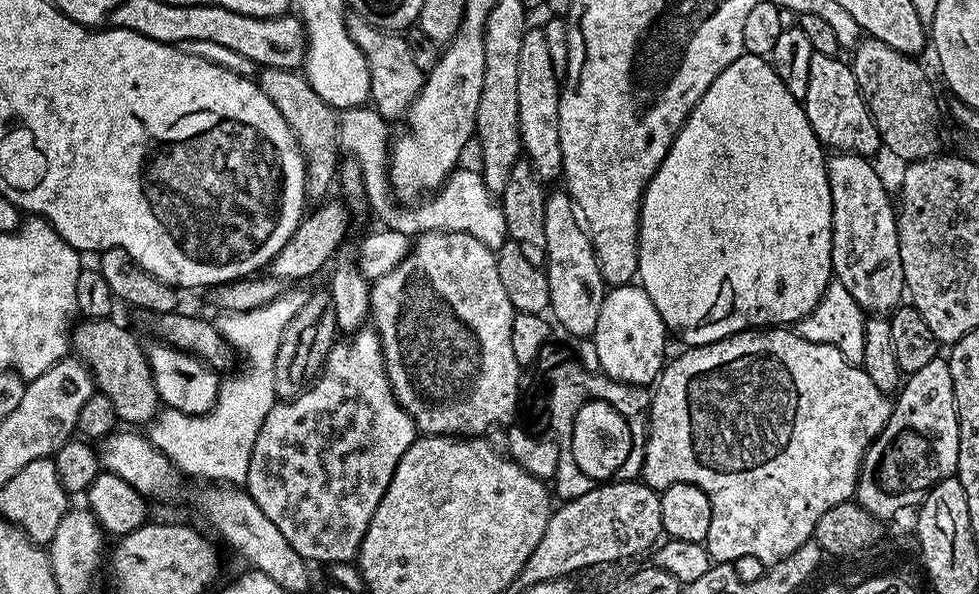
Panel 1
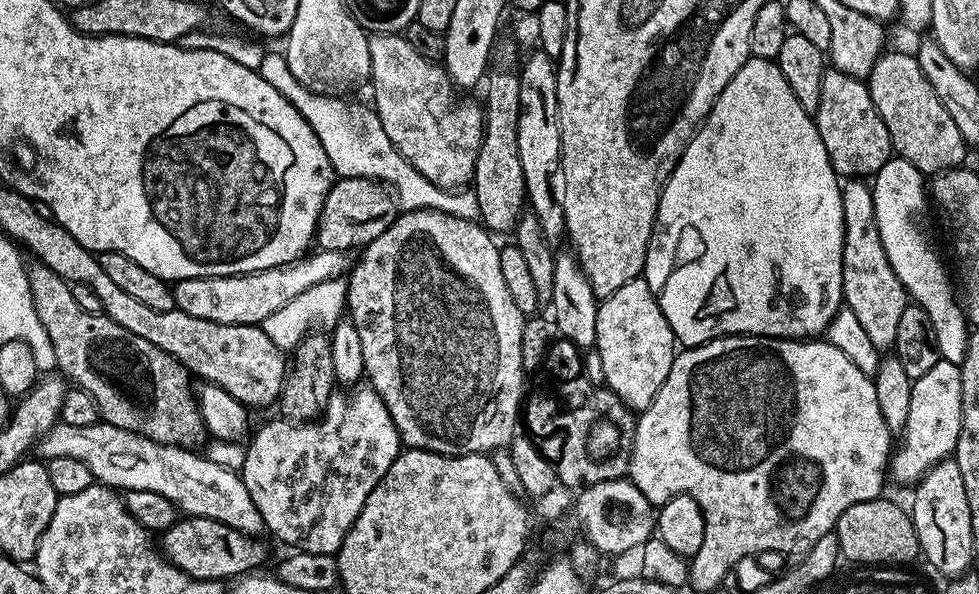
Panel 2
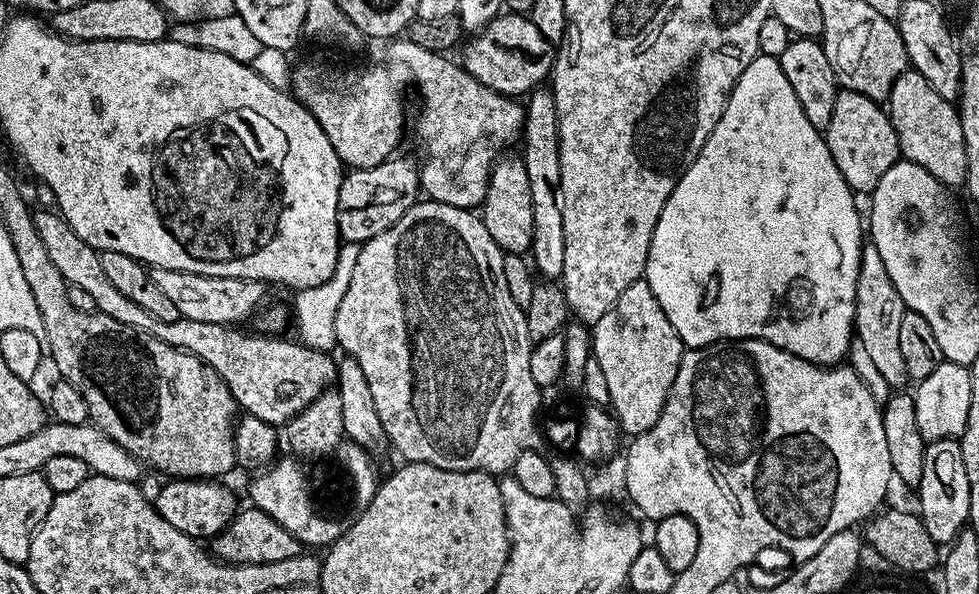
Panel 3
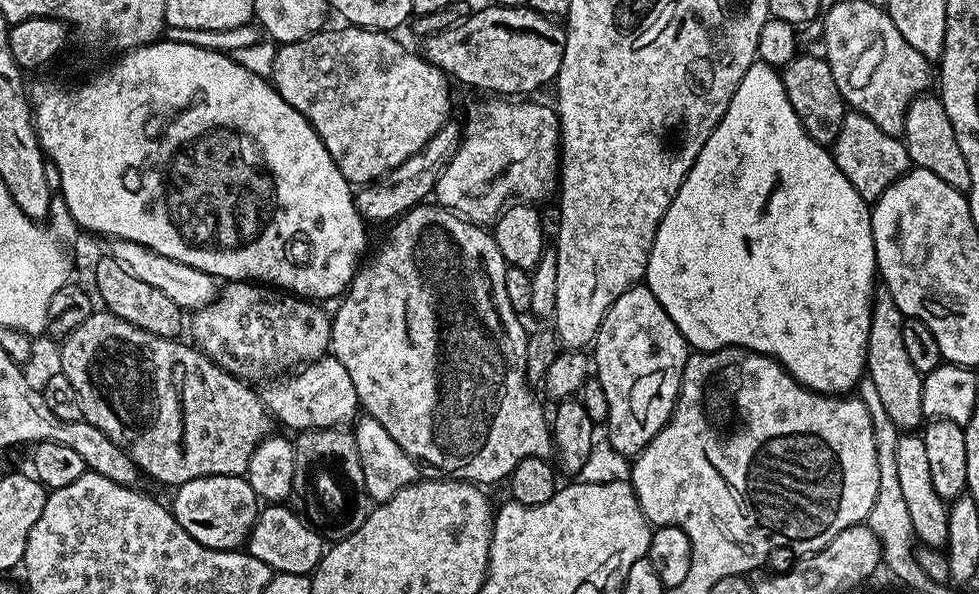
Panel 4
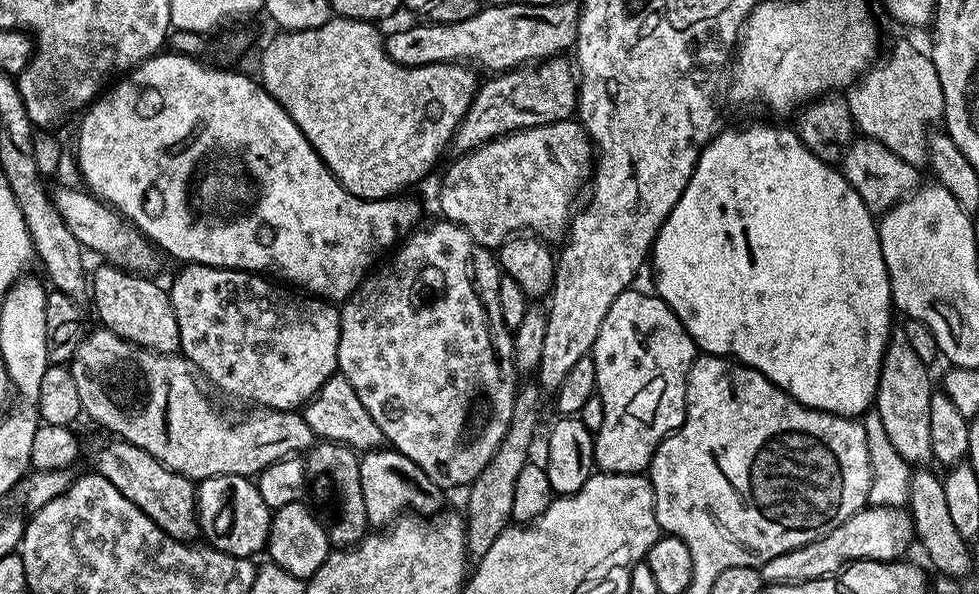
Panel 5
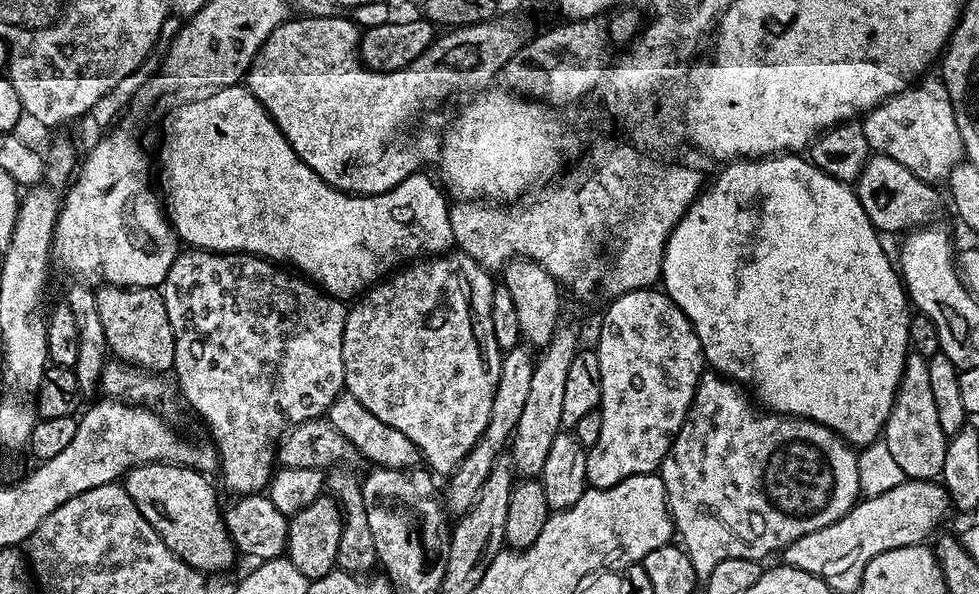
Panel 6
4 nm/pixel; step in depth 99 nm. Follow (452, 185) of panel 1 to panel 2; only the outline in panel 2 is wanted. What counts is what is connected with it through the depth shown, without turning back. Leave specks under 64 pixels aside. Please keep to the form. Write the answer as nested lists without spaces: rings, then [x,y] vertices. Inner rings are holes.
[[[267,51],[257,72],[306,118],[307,124],[322,142],[322,148],[330,159],[332,171],[339,179],[366,177],[388,185],[396,195],[397,205],[403,211],[438,209],[442,213],[462,217],[464,220],[479,217],[475,191],[470,188],[457,190],[440,188],[434,186],[429,179],[423,178],[414,166],[406,162],[401,152],[387,137],[381,119],[371,105],[346,102],[344,101],[346,99],[337,95],[316,94],[310,91],[294,78],[281,51]]]

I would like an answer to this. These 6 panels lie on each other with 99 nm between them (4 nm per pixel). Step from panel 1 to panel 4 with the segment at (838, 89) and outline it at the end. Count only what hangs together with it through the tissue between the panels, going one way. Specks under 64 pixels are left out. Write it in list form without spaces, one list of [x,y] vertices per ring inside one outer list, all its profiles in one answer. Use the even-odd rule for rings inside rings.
[[[851,110],[845,111],[842,130],[830,151],[838,170],[846,174],[846,182],[850,182],[860,197],[869,202],[875,202],[898,177],[906,175],[913,167],[908,145],[900,136],[886,134],[886,130],[882,130],[866,114]]]

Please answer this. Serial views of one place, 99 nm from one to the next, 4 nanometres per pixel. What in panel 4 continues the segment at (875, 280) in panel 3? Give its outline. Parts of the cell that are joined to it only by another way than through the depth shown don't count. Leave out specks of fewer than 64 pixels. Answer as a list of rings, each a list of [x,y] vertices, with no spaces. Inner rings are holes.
[[[877,287],[872,298],[866,376],[877,387],[878,394],[882,397],[882,406],[886,406],[886,414],[890,414],[890,422],[894,422],[900,430],[916,430],[925,419],[922,410],[924,376],[918,370],[914,370],[914,362],[910,362],[906,354],[906,346],[902,342],[902,326],[905,319],[902,310],[898,310],[898,302],[894,302],[887,287]]]

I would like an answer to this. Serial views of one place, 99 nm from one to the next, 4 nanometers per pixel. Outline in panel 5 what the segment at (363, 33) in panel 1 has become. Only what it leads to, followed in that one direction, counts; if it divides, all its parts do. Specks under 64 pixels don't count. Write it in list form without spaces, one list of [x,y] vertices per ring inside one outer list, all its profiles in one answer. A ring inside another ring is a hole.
[[[579,119],[559,120],[558,122],[550,122],[542,126],[534,126],[533,128],[521,128],[519,132],[510,132],[506,136],[500,136],[496,140],[491,140],[489,144],[483,144],[481,148],[474,149],[473,152],[461,155],[448,168],[448,173],[444,176],[444,181],[440,184],[440,212],[439,215],[443,219],[448,220],[452,224],[457,224],[465,228],[472,235],[472,239],[477,245],[489,250],[499,249],[500,245],[506,243],[512,236],[517,235],[521,230],[527,230],[532,234],[545,234],[544,232],[560,232],[563,233],[570,224],[570,211],[568,207],[572,204],[572,199],[580,192],[580,183],[585,183],[586,177],[594,168],[594,149],[592,140],[588,137],[588,131],[584,129],[584,125]]]

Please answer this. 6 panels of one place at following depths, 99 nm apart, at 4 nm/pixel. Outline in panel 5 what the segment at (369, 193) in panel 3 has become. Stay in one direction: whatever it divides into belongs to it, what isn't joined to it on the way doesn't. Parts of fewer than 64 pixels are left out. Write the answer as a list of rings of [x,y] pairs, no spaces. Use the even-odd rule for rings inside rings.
[[[563,55],[554,56],[550,60],[542,60],[535,64],[525,64],[522,68],[514,68],[511,72],[489,75],[488,81],[481,83],[476,90],[472,105],[466,110],[462,122],[456,128],[450,145],[456,154],[467,154],[483,144],[489,144],[500,136],[510,132],[519,132],[521,128],[533,128],[559,120],[570,120],[578,112],[578,72],[571,59]]]

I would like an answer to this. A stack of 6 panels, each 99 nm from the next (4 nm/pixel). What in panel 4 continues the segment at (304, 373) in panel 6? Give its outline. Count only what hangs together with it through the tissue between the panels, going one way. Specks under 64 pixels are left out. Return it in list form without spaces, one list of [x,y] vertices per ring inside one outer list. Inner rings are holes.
[[[259,282],[225,283],[217,299],[191,313],[190,332],[191,328],[195,347],[219,368],[225,368],[231,376],[245,382],[276,378],[297,366],[319,360],[329,351],[332,342],[332,316],[319,303]]]

